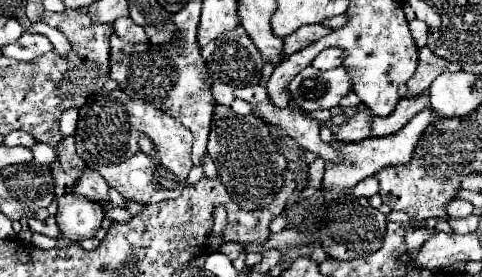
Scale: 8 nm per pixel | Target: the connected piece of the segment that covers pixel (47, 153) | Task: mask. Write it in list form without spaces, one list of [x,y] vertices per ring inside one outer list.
[[[38,143],[38,147],[32,149],[32,153],[34,153],[34,161],[36,161],[36,163],[50,165],[50,163],[56,161],[56,153],[54,153],[54,149],[52,149],[50,145],[44,145],[44,143]]]

